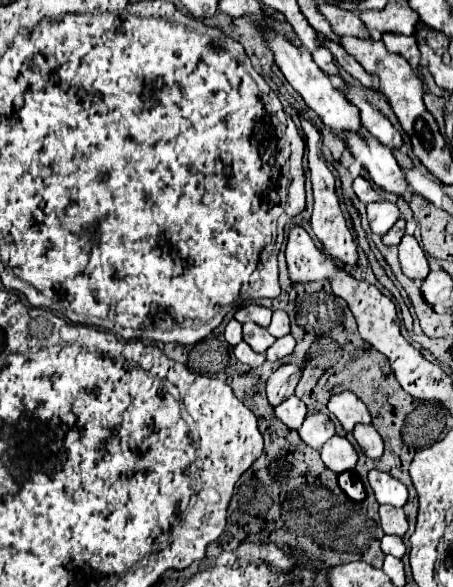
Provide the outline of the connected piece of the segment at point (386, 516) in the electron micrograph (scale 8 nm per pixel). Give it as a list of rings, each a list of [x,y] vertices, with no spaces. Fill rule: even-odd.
[[[383,504],[379,508],[379,516],[381,516],[381,528],[383,528],[385,534],[403,536],[407,532],[407,528],[409,528],[403,508],[395,508],[395,506]]]

